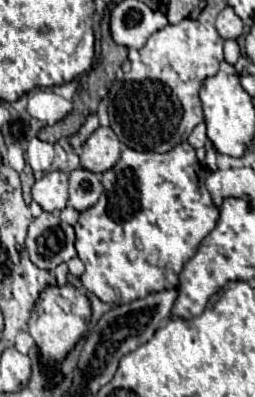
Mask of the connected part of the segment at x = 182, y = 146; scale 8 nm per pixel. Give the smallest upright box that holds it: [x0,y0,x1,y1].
[76,142,218,304]

